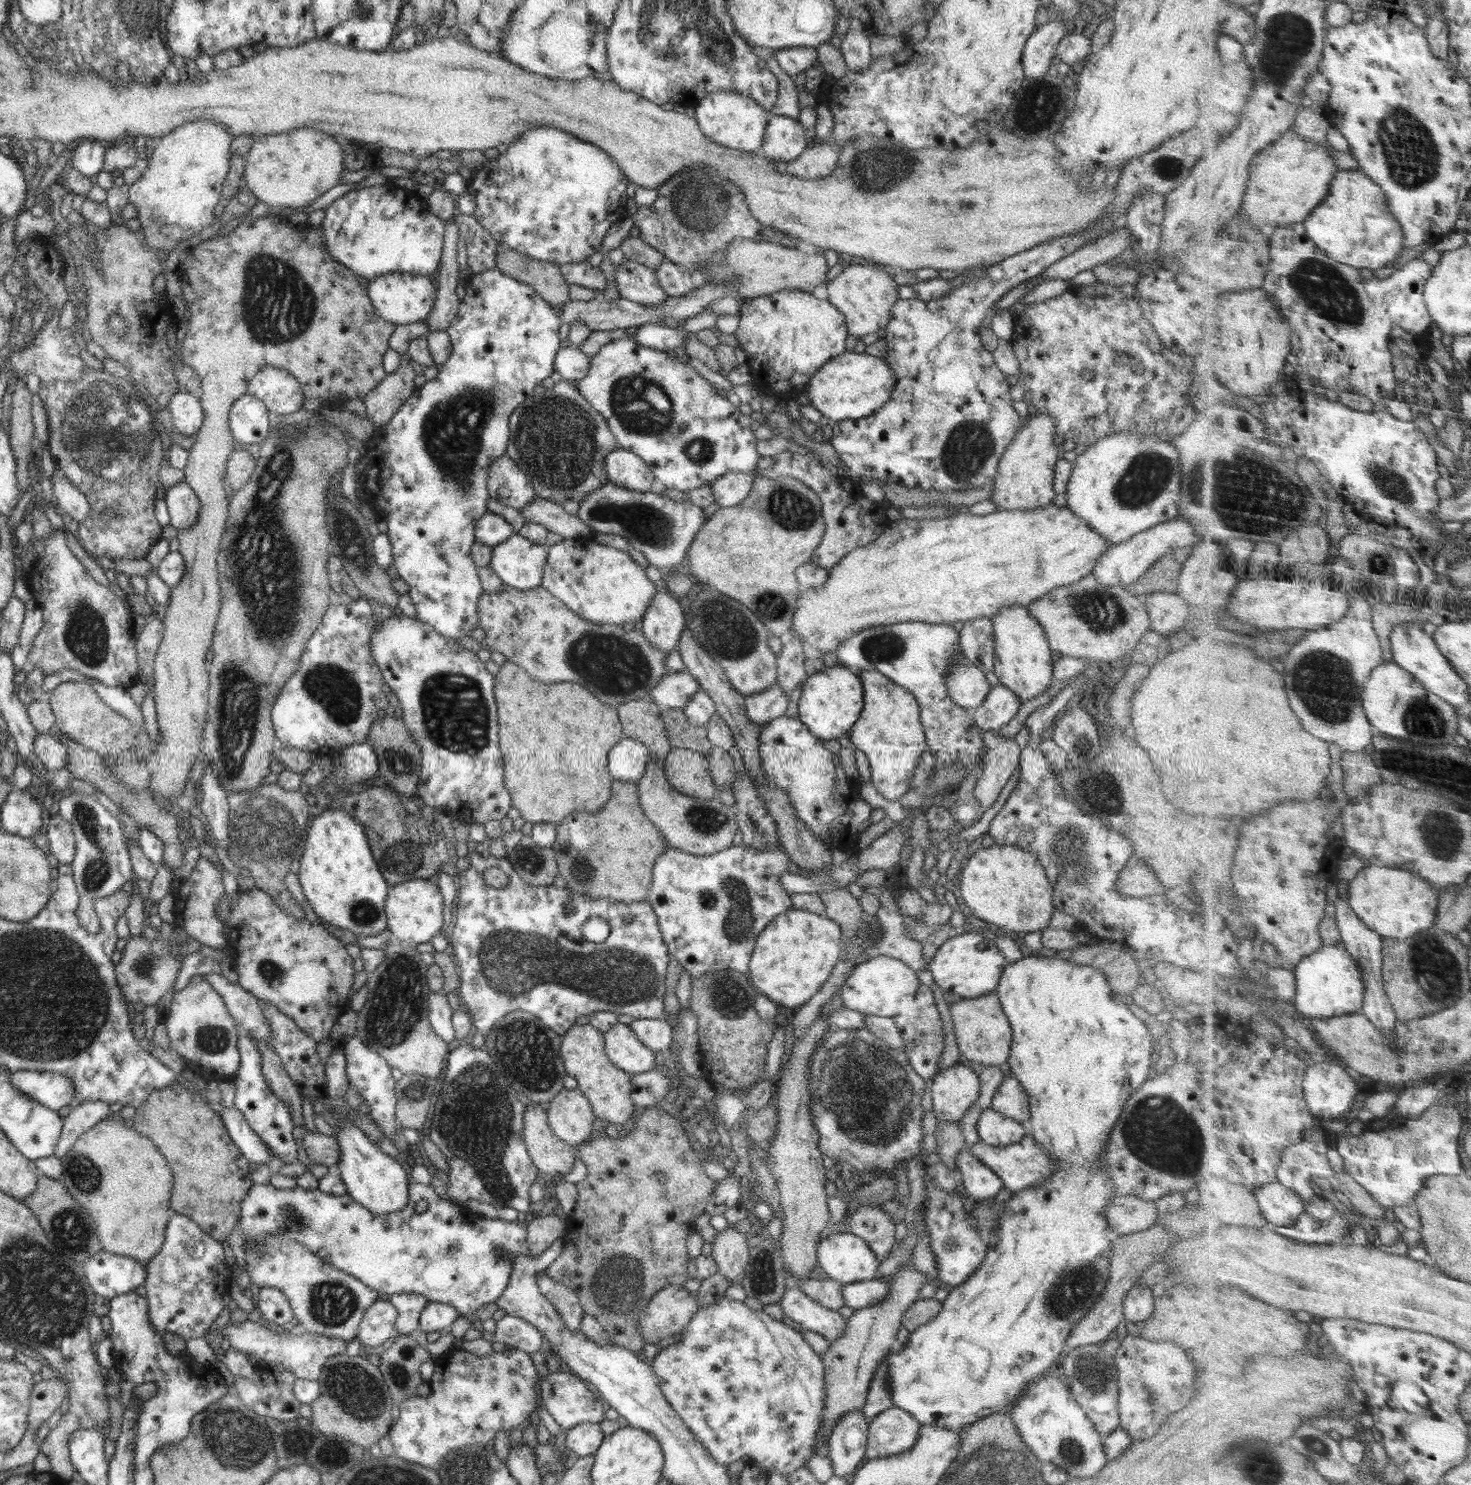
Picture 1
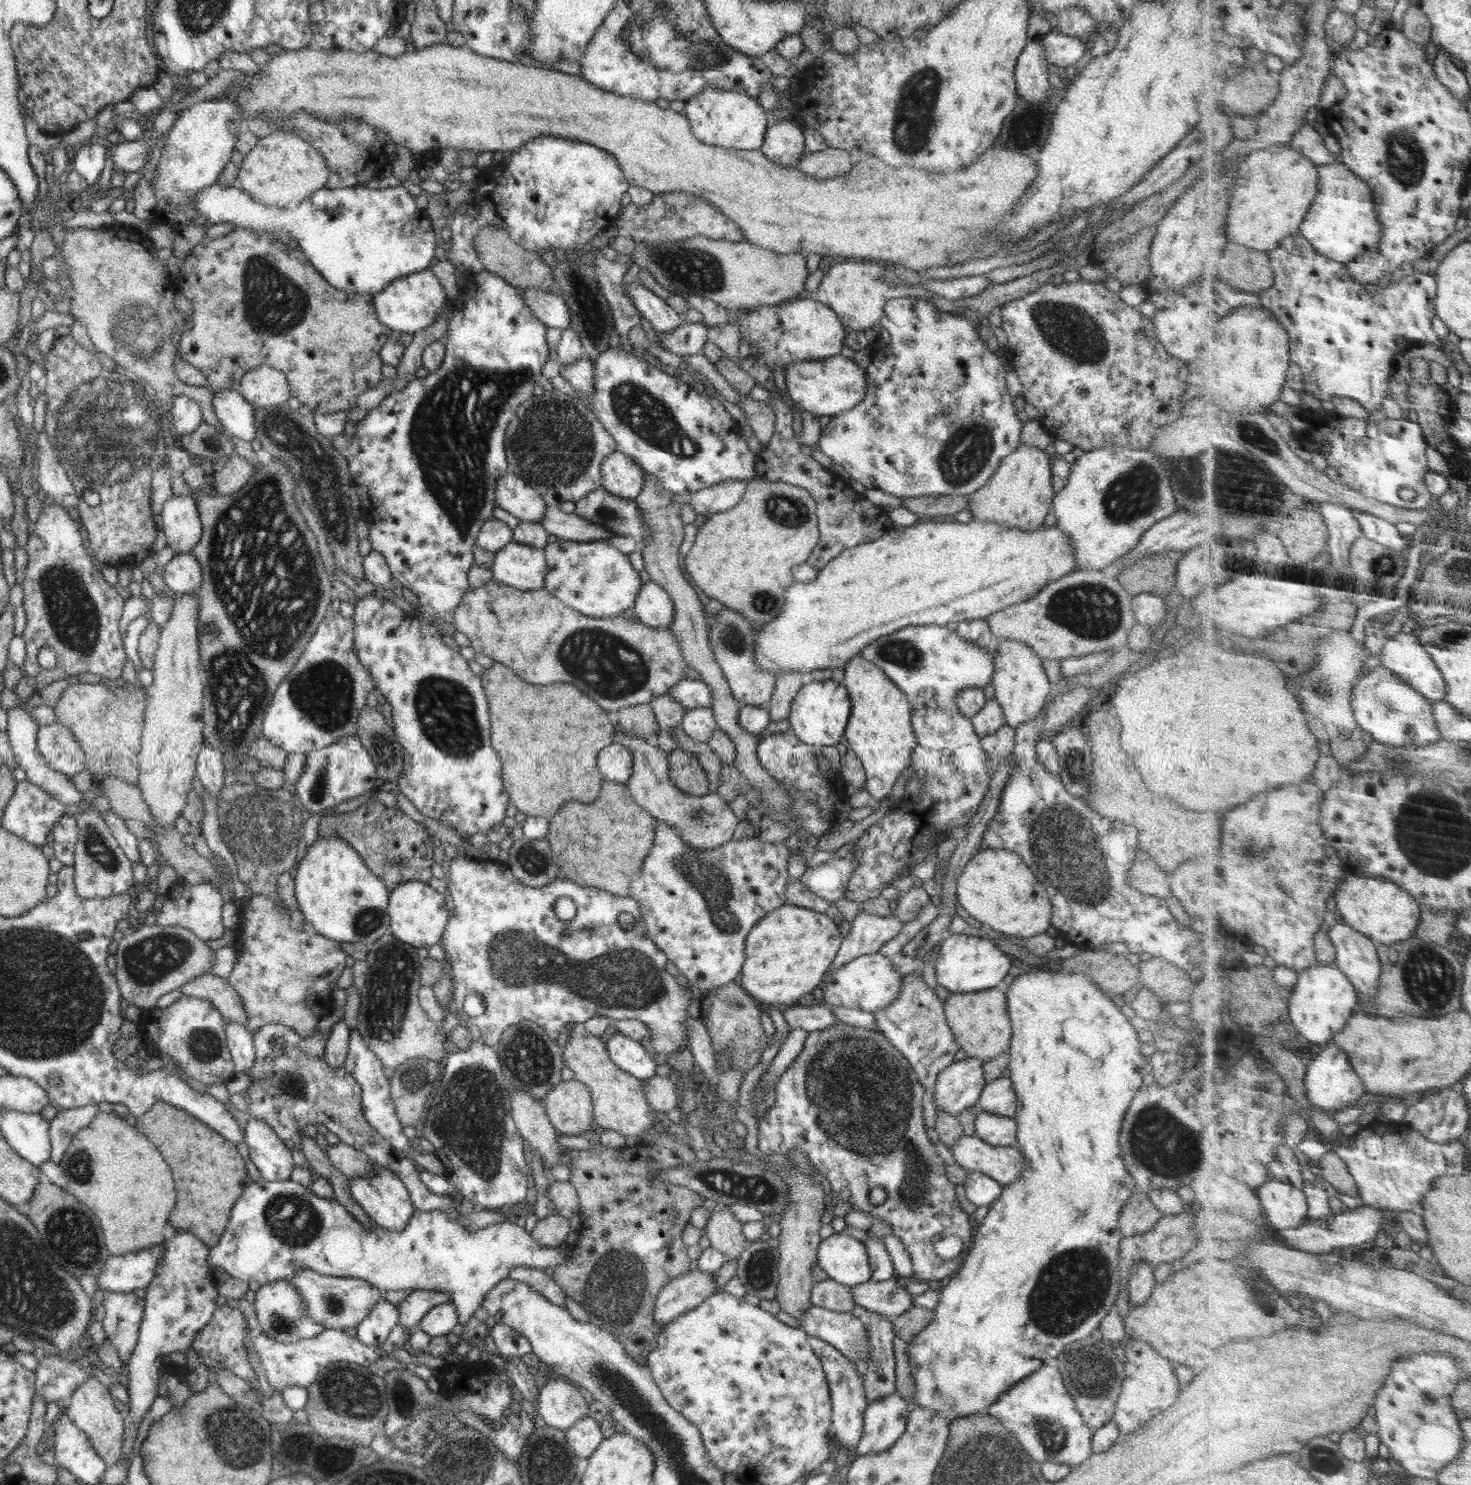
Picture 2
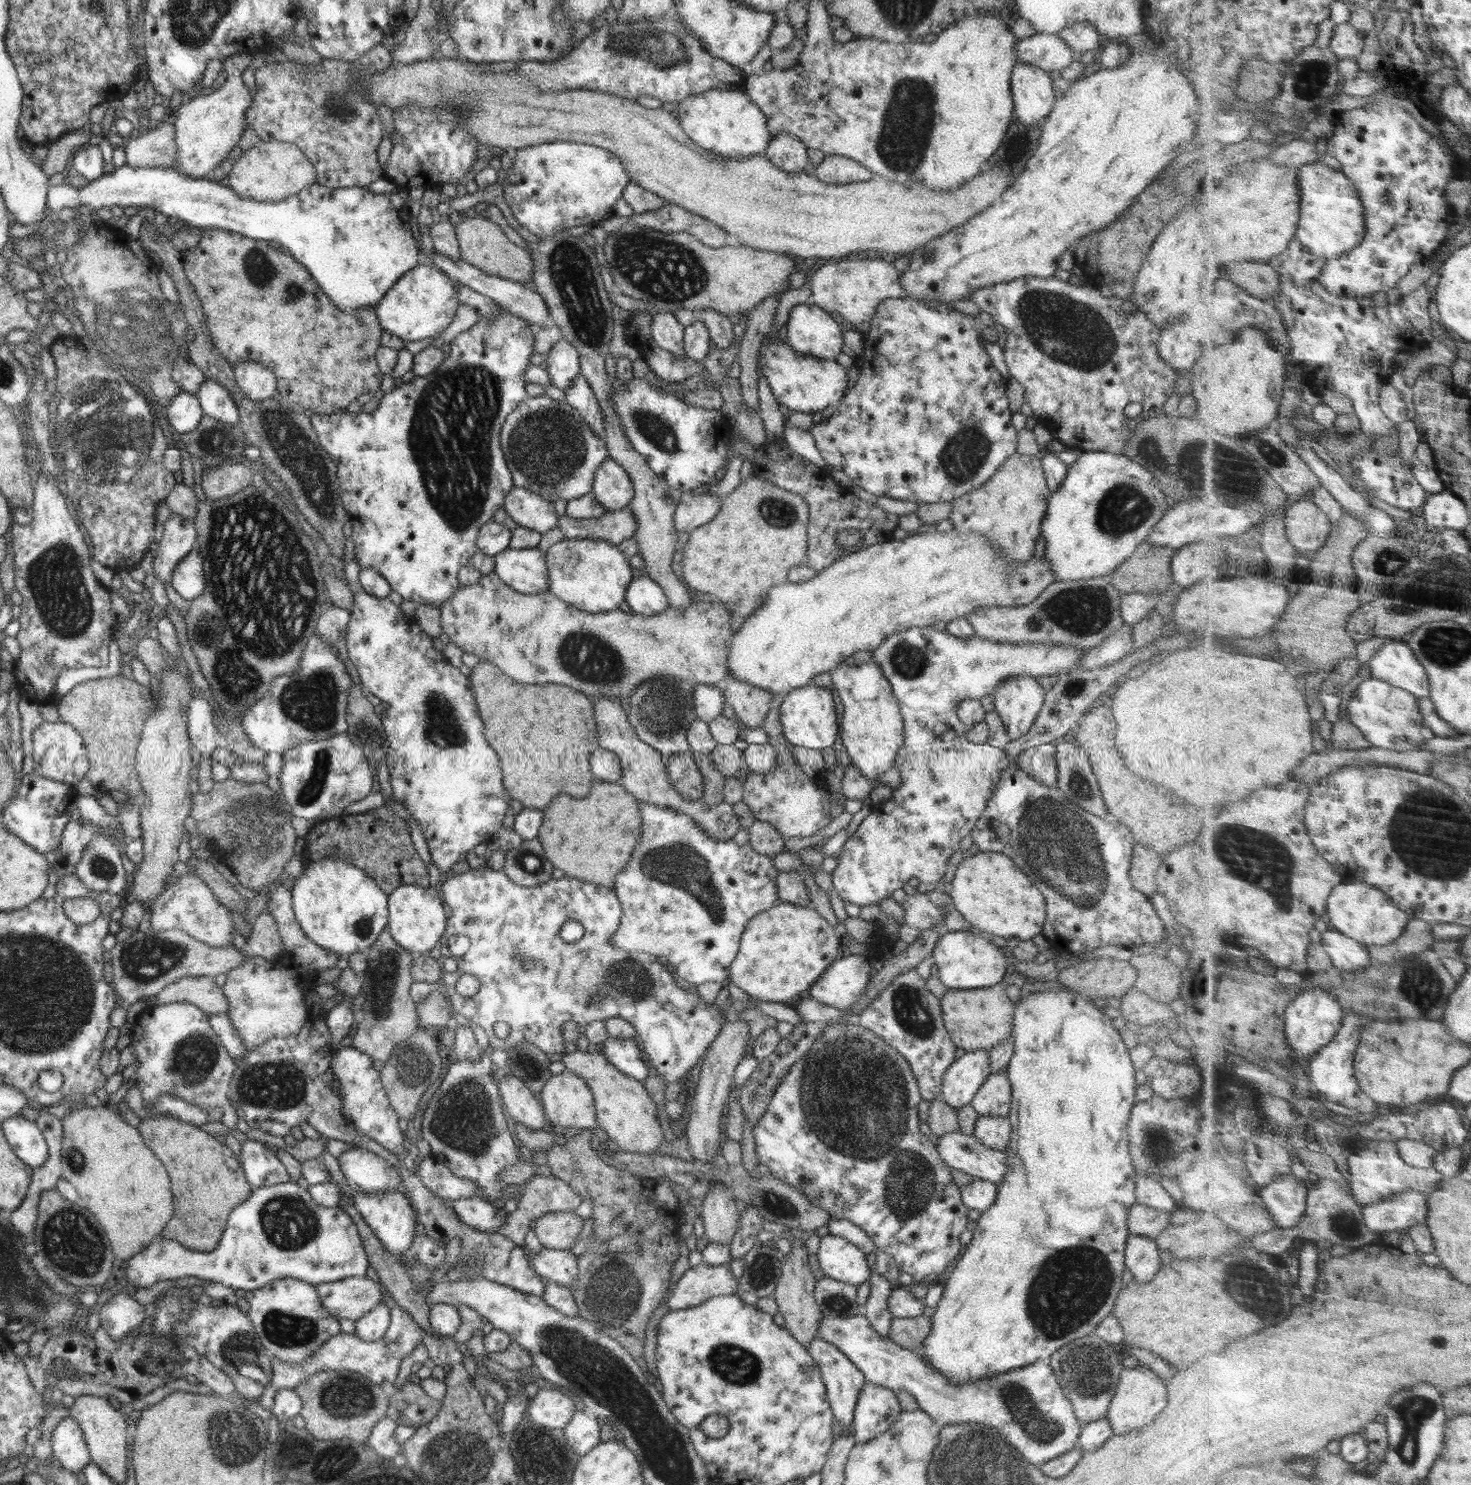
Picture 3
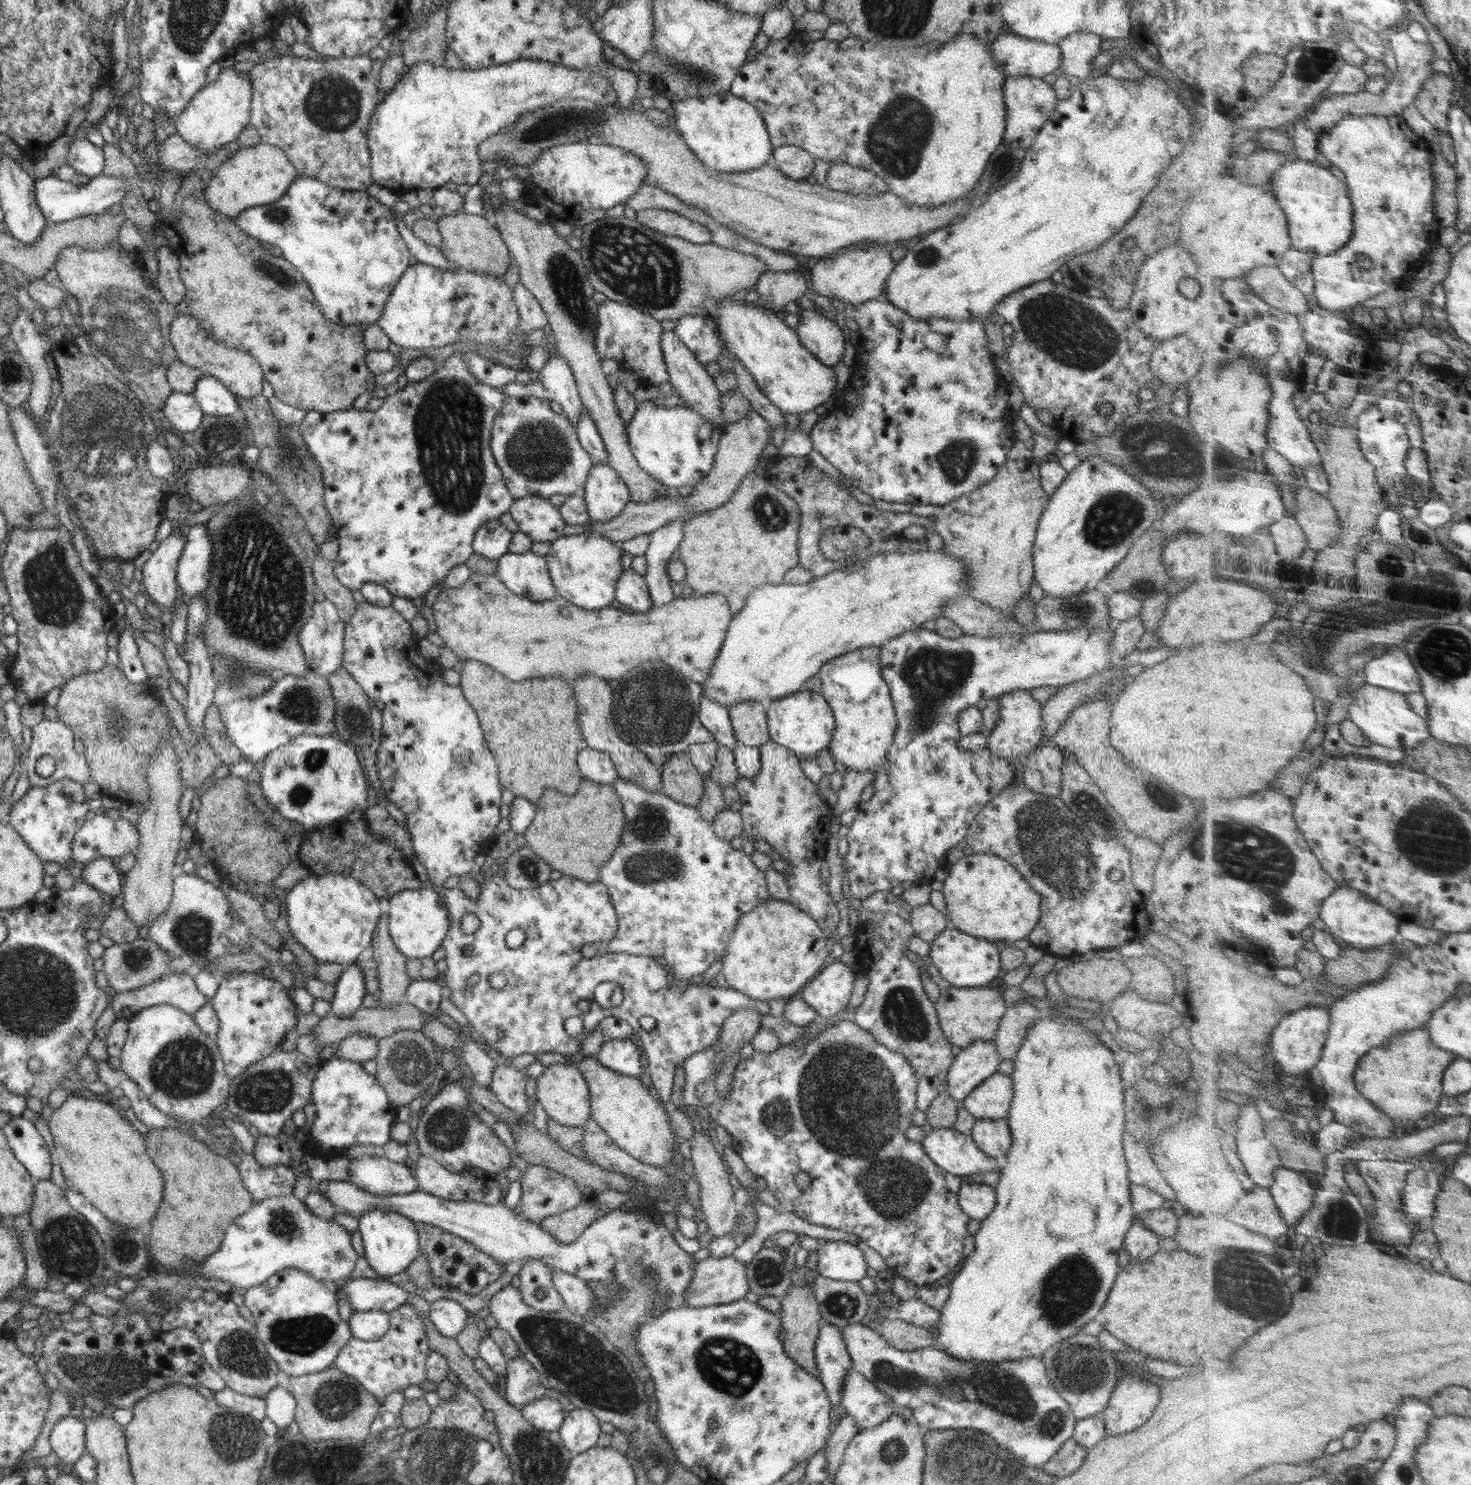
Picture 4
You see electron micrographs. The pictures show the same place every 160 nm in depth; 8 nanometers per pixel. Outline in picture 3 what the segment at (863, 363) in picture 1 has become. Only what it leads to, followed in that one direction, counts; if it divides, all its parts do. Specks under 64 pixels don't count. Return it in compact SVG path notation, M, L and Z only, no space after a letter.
M765 337L759 348L757 362L774 398L779 404L788 406L790 411L820 413L822 409L835 406L845 398L848 375L845 368L834 360L805 355L796 352L787 343L777 342L776 338L766 341Z

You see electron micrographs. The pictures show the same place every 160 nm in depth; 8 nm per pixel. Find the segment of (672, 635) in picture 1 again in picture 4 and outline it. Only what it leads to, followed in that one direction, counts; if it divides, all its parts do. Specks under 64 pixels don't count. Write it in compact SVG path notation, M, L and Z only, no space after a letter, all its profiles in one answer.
M631 568L622 571L615 588L615 599L620 604L630 606L638 613L646 613L651 606L651 598L645 578Z

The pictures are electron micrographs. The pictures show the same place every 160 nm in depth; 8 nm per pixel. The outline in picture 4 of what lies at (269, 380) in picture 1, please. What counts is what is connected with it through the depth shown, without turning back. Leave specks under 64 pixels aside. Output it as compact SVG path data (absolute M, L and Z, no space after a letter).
M179 314L170 325L170 342L182 364L199 368L204 375L217 378L232 394L252 398L262 392L265 376L259 362L247 352L217 341L207 333L193 316Z

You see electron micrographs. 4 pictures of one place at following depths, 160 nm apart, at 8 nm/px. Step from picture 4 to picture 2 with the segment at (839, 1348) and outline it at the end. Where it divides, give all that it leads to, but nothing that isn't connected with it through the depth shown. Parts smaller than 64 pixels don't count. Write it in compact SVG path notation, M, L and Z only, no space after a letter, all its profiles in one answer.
M808 1336L808 1342L815 1355L820 1357L823 1371L828 1380L832 1403L831 1430L838 1442L848 1450L855 1450L863 1433L863 1414L866 1410L867 1398L862 1384L861 1368L840 1354L831 1344L816 1336Z

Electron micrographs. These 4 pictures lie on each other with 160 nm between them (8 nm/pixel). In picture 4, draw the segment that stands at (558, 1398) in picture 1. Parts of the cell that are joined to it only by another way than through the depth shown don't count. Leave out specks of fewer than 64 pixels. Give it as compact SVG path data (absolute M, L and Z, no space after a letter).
M547 1396L524 1405L521 1411L528 1424L546 1432L556 1432L564 1422L566 1414L558 1400Z

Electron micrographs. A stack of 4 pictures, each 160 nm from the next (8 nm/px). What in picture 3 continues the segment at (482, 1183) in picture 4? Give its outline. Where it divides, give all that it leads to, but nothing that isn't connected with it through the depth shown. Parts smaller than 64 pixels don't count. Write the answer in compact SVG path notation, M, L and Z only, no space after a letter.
M431 1157L422 1160L416 1173L422 1184L442 1199L458 1200L480 1195L479 1186L474 1181L458 1178L444 1164Z

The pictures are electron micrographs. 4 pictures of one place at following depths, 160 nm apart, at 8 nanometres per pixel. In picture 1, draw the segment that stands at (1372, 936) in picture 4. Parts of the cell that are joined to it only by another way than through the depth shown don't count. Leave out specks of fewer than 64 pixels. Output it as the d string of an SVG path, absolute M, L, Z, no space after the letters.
M1398 866L1366 867L1348 886L1352 908L1368 926L1384 938L1412 938L1434 927L1442 904L1442 890L1428 878Z

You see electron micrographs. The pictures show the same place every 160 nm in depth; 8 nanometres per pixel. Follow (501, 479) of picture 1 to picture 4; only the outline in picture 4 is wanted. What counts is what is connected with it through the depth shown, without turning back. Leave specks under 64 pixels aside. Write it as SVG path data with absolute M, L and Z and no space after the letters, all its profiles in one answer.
M536 495L516 498L509 513L519 525L519 530L534 542L554 542L565 533L565 522L552 503Z

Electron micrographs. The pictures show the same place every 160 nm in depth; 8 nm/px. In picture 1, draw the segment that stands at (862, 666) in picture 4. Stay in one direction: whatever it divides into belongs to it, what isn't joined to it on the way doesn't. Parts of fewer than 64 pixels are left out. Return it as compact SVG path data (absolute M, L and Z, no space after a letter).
M856 670L862 679L864 706L850 729L850 744L862 751L870 763L871 781L887 800L910 798L910 781L918 758L928 750L916 698L877 670Z

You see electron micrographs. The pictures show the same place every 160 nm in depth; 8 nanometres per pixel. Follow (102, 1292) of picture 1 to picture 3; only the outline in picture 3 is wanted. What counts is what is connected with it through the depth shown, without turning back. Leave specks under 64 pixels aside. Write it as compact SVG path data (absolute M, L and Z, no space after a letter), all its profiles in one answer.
M297 1183L254 1187L250 1196L230 1213L227 1227L216 1249L195 1251L178 1242L154 1238L144 1249L124 1261L124 1278L132 1286L151 1287L160 1280L176 1280L184 1276L196 1276L202 1280L220 1282L234 1290L253 1291L279 1278L292 1277L308 1284L336 1282L348 1277L366 1277L368 1257L351 1216L340 1206L324 1208L314 1202L312 1195Z

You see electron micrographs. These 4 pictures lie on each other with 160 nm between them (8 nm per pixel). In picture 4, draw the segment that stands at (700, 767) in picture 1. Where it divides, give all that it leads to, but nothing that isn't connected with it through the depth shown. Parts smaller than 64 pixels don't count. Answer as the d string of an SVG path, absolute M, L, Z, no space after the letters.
M685 753L671 755L660 771L660 792L680 804L697 806L704 792L704 776L696 770Z

